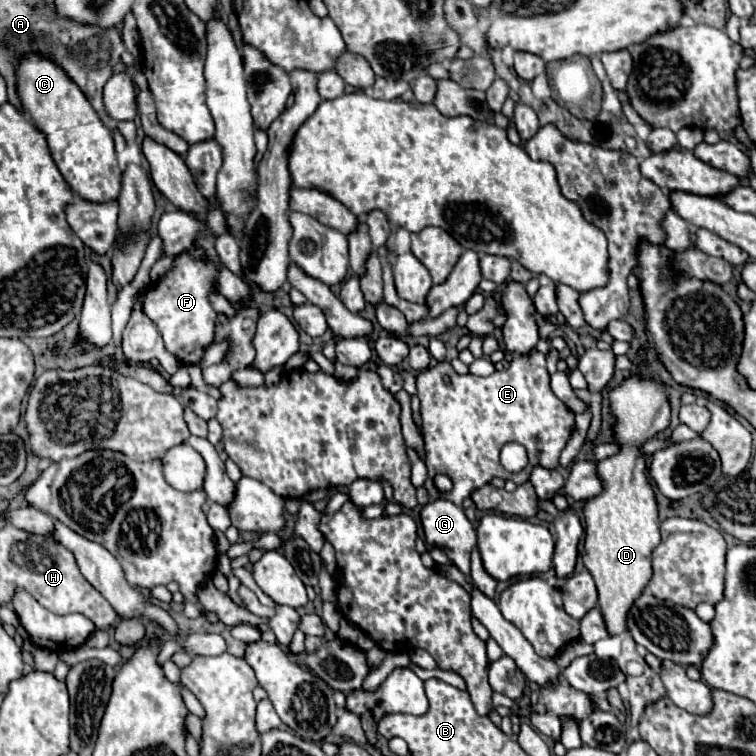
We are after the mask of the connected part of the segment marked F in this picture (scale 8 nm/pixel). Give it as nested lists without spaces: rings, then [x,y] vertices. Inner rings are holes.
[[[214,236],[200,238],[194,244],[202,246],[210,258],[210,262],[198,262],[188,252],[182,252],[174,268],[160,278],[156,284],[152,284],[146,292],[144,300],[144,312],[146,316],[160,328],[160,334],[164,338],[166,348],[180,358],[182,364],[198,364],[204,350],[214,340],[214,320],[216,312],[208,302],[208,292],[214,288],[216,274],[218,274],[218,256],[214,252]]]

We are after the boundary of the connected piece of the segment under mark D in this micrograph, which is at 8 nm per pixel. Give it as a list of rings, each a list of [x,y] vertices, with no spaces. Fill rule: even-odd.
[[[638,348],[636,372],[610,390],[614,444],[618,444],[618,452],[596,462],[596,476],[602,482],[602,492],[584,504],[586,537],[581,557],[596,582],[598,606],[602,608],[610,634],[626,630],[626,614],[652,576],[650,554],[660,542],[658,502],[648,476],[642,446],[670,426],[670,396],[662,380],[648,372],[650,362],[646,354],[648,348]]]

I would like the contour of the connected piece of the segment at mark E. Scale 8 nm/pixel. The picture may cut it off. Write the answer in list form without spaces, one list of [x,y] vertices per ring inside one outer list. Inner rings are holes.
[[[542,352],[514,356],[506,370],[494,372],[486,378],[474,374],[460,376],[452,370],[450,362],[444,360],[422,370],[416,376],[416,388],[426,452],[424,462],[428,468],[424,488],[432,500],[446,498],[462,506],[464,498],[488,484],[494,476],[522,484],[530,478],[530,470],[534,466],[556,468],[560,450],[564,450],[570,430],[574,428],[574,412],[570,412],[550,390],[546,356]],[[446,376],[450,378],[450,384],[444,382]],[[506,442],[518,442],[528,450],[528,466],[518,474],[506,472],[500,464],[500,448]],[[436,474],[450,476],[454,488],[446,494],[438,492],[432,482]]]

